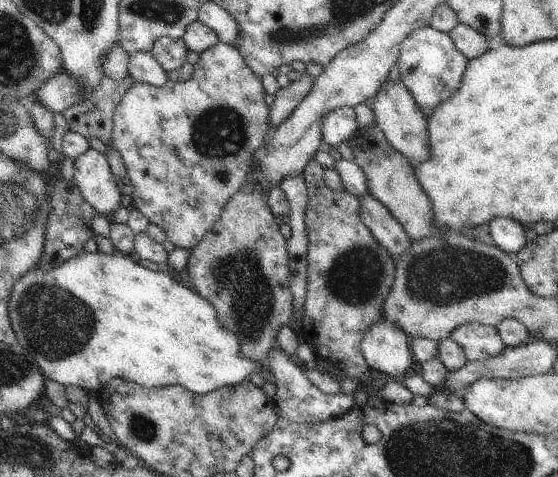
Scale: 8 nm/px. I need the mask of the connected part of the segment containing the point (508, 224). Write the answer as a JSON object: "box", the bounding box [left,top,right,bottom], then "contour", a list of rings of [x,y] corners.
{"box":[488,218,527,257],"contour":[[[495,218],[488,228],[491,242],[509,256],[515,257],[527,242],[527,227],[511,218]]]}

